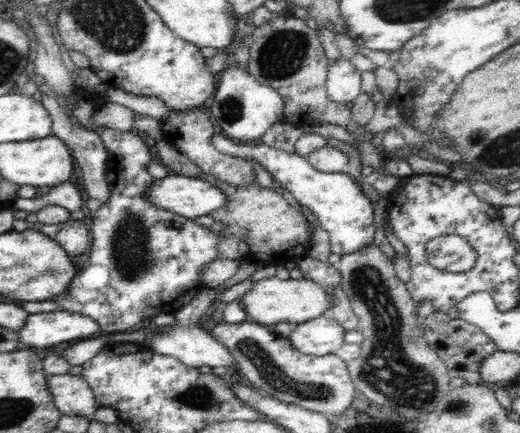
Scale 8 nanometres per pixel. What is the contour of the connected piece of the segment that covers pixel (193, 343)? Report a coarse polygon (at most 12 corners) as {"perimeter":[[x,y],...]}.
{"perimeter":[[194,300],[176,326],[147,339],[148,350],[189,368],[229,368],[235,359],[196,324]]}

